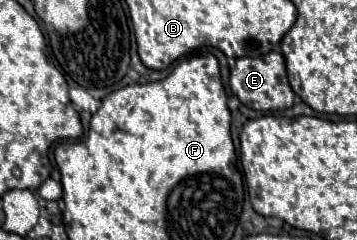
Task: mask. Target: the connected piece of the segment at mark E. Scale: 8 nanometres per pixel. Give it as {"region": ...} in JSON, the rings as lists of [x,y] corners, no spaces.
{"region":[[[269,52],[259,58],[237,58],[234,68],[231,68],[229,86],[231,86],[231,92],[241,100],[241,104],[261,112],[287,110],[293,106],[293,98],[295,98],[287,80],[285,60],[279,52]]]}

